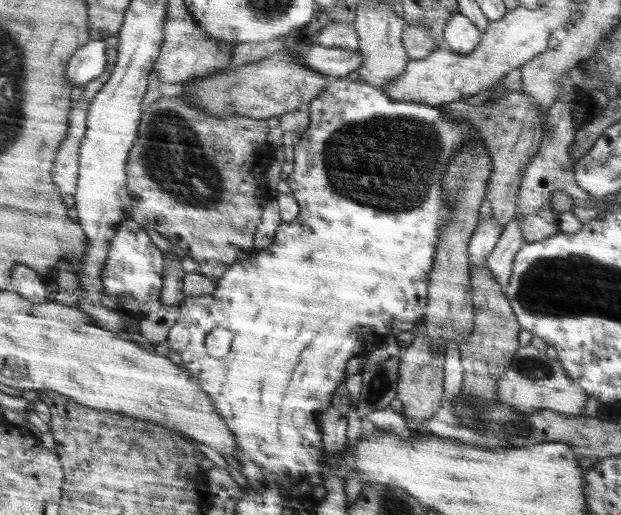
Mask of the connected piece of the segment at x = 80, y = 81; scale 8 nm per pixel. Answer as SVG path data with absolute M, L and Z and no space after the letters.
M90 40L80 49L72 60L72 68L68 68L68 80L74 87L86 86L105 71L107 47L105 40Z

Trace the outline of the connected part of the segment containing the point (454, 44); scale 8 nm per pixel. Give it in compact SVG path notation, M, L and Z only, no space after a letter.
M456 13L447 22L444 32L447 49L457 54L471 54L480 44L481 32L467 16Z

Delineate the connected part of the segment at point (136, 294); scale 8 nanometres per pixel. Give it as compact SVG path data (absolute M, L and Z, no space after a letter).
M128 216L116 229L111 240L110 252L102 272L102 281L108 293L110 305L125 312L152 314L160 310L160 288L162 288L162 252L152 244L150 236Z

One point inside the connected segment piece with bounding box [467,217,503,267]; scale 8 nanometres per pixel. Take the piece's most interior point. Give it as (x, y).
(484, 238)

